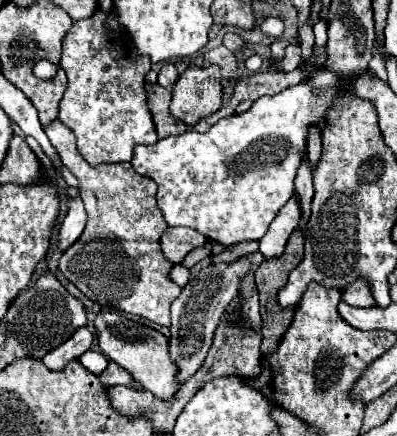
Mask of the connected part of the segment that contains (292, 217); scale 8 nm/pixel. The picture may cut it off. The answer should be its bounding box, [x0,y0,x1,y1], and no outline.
[259,198,301,258]

